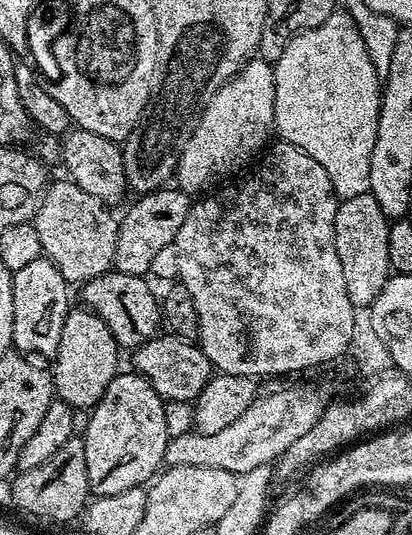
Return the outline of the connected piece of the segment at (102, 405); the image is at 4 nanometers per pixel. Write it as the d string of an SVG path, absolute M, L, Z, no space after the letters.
M135 370L117 373L110 385L106 385L106 393L90 411L90 425L86 425L82 436L86 445L86 477L88 490L96 497L110 497L114 493L126 493L126 489L144 487L165 466L164 454L168 448L169 434L164 412L165 400L146 381L146 377L136 374Z

